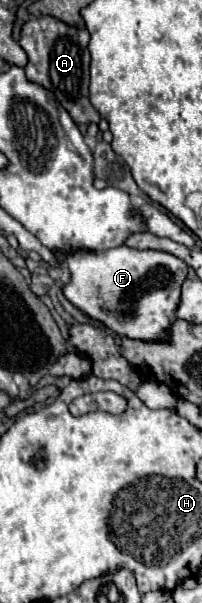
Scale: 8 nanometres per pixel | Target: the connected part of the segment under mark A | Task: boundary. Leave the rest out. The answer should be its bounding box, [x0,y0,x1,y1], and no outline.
[20,16,100,124]

